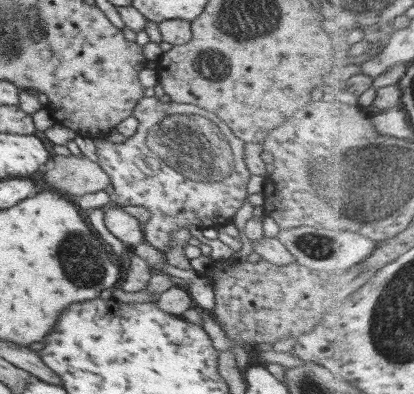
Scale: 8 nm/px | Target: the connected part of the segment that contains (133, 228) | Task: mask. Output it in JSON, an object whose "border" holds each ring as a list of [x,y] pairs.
{"border":[[[111,207],[104,212],[103,222],[105,228],[124,245],[135,245],[144,242],[142,224],[128,212]]]}

